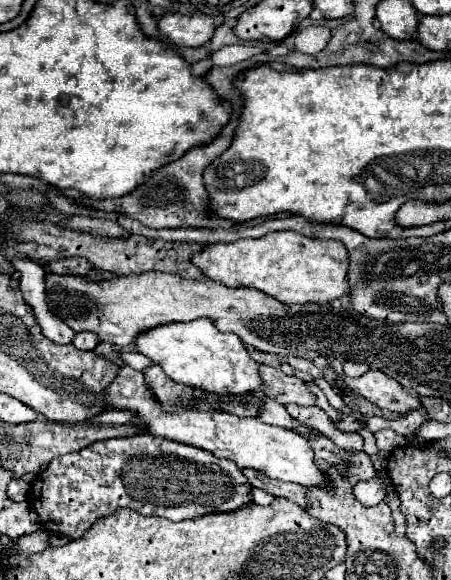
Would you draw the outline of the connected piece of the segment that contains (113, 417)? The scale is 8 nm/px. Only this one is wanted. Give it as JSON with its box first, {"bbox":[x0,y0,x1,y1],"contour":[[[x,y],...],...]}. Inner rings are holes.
{"bbox":[97,409,135,423],"contour":[[[108,409],[105,410],[103,415],[97,415],[97,421],[99,423],[129,423],[131,421],[131,417],[135,414],[134,410],[115,410]]]}

